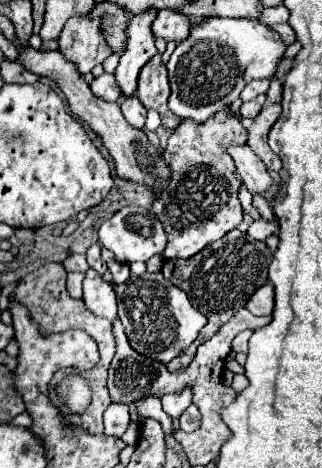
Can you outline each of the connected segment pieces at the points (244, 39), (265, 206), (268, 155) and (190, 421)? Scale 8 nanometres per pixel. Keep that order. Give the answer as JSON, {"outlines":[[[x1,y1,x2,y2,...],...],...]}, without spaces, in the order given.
{"outlines":[[[209,17,201,25,191,27,191,35,177,45,177,49,173,51,167,63,169,81,171,81,169,107,173,109,173,113,177,113,183,119,207,121,211,115,233,103,241,95,245,85,249,85,253,79,273,79,279,63,283,61,285,51,287,51,287,43,283,43,281,35,259,21]],[[253,195,253,203,255,203,255,207,261,211,261,217,265,219,265,221,275,221,275,213,273,213,273,207,263,199,263,197,259,197,259,195]],[[267,103,261,113,253,119,253,125,249,127,249,141,247,145,263,159,263,163,267,165,267,169,279,171,281,169,281,159,271,151,269,143,267,143,267,135,271,131,271,127,275,125,275,121,281,115,281,105,279,103]],[[189,405,189,407,185,409,185,413,179,417,179,429,185,431,185,433,191,433,191,431,195,431,199,425,201,425,201,415,199,415,199,411,195,409,195,405]]]}

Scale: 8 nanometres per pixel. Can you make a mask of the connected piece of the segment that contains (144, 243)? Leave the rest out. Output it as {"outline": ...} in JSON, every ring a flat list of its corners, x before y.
{"outline":[[123,207,111,219,105,219,99,227,99,243,109,249,119,263,149,261,153,255,163,253,165,249,165,231,159,219,143,207]]}

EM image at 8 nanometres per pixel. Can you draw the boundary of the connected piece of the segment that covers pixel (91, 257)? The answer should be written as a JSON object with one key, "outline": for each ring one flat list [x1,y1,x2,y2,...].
{"outline":[[95,243,95,245,91,245,91,247,87,249,87,263,89,263,89,267,95,269,99,275,103,275,103,273,107,271,105,261,101,259,101,245,99,245,99,243]]}

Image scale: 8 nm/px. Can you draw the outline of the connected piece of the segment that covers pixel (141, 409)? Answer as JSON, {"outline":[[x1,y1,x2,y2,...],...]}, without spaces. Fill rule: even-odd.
{"outline":[[147,397,134,402,141,418,152,418,161,423,166,434,173,434,172,418,162,409,161,401,157,397]]}

